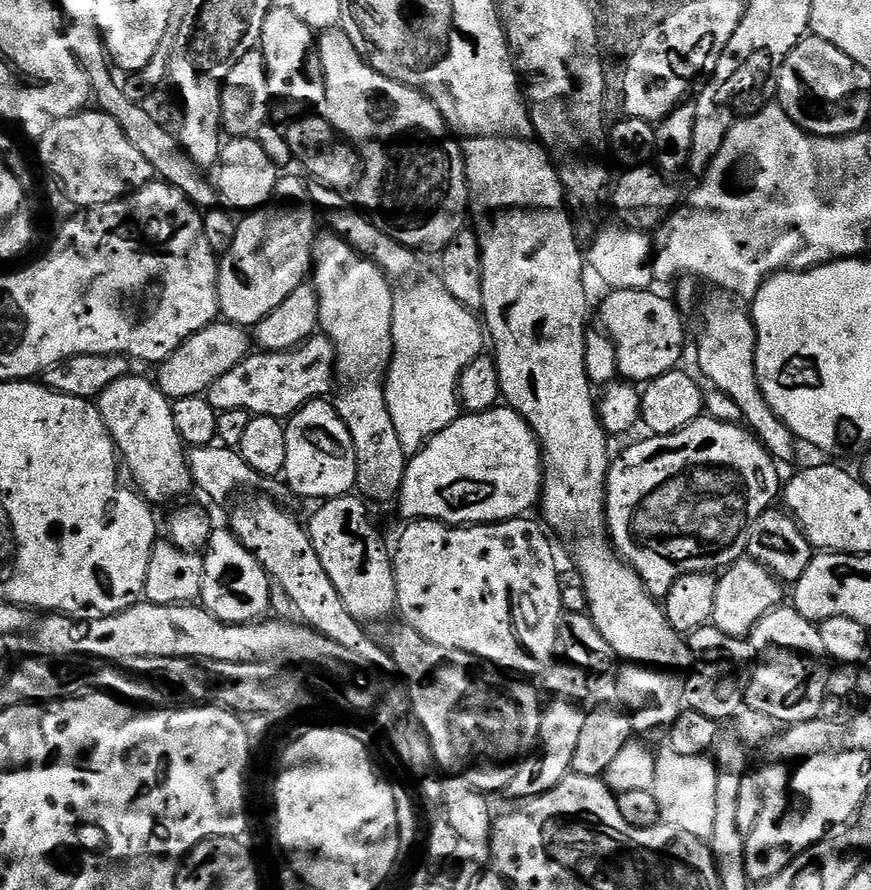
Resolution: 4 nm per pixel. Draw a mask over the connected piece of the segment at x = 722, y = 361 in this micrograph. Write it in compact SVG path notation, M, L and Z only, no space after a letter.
M712 290L704 300L704 309L700 312L700 337L696 340L696 364L700 367L699 375L709 380L717 392L726 394L738 405L744 415L743 423L753 436L777 462L792 460L796 452L792 449L794 437L778 414L766 402L760 389L756 373L756 326L747 311L739 308L737 297L723 290Z

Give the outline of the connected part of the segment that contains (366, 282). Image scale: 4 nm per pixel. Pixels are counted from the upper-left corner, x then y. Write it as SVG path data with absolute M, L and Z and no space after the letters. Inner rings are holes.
M335 234L317 235L316 247L312 249L312 266L314 271L311 273L311 283L316 286L316 293L318 294L318 318L320 323L318 325L319 331L327 336L336 346L336 375L335 379L340 380L344 385L340 388L340 401L335 401L334 407L336 413L342 418L342 422L346 426L346 430L350 430L350 438L354 442L354 454L356 455L356 487L355 491L359 493L365 501L376 504L388 504L397 499L400 494L400 487L404 481L404 475L408 469L408 462L410 459L409 453L402 450L402 442L398 442L398 430L394 430L394 421L390 419L390 410L384 401L384 381L388 367L392 364L392 305L394 303L393 285L390 283L389 277L385 276L384 271L376 265L367 256L360 255L359 252L354 251L345 240Z

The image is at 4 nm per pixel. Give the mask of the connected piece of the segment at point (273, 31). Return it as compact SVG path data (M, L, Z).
M277 6L271 8L266 14L266 22L262 22L262 34L258 50L264 55L264 69L268 71L268 81L270 82L270 94L273 101L284 112L289 112L289 117L296 118L305 110L312 110L315 106L323 105L324 102L324 75L320 69L319 59L314 56L314 33L310 26L306 26L306 22L302 22L302 18L298 18L298 14L294 14L294 10L290 6Z

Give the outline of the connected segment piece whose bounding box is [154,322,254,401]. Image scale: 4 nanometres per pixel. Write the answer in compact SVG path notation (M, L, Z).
M217 322L186 338L186 342L182 342L178 350L174 350L174 354L159 365L157 372L160 373L155 373L154 379L171 401L202 396L210 386L214 386L214 382L218 382L218 378L222 378L222 374L234 370L238 362L245 360L253 348L254 340L249 329L238 324Z

